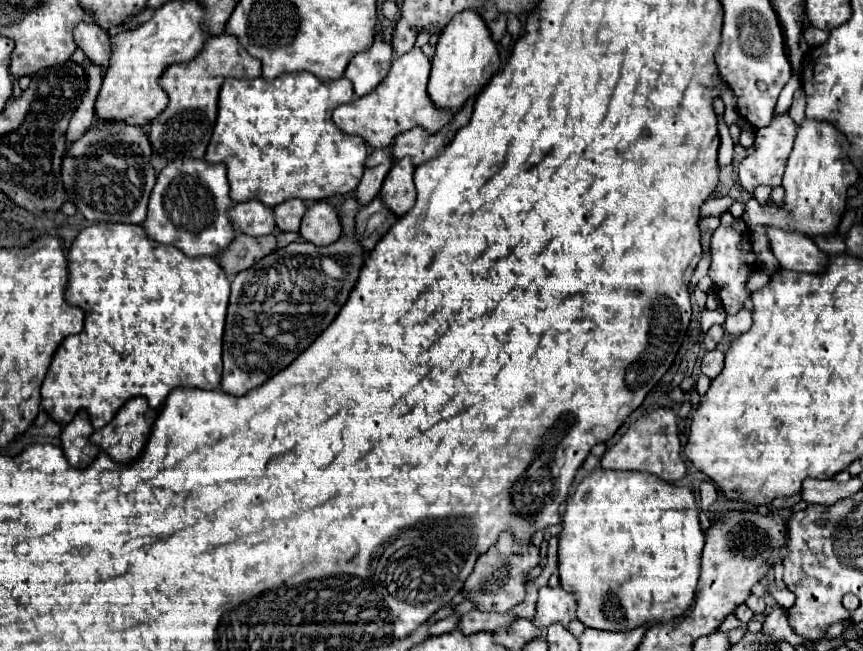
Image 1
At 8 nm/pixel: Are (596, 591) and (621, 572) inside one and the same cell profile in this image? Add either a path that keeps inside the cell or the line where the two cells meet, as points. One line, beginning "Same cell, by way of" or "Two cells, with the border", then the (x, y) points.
Same cell, by way of (607, 581)

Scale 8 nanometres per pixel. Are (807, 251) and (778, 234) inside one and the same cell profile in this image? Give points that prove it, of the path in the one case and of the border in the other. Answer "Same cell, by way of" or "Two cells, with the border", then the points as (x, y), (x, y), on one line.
Same cell, by way of (794, 245)

